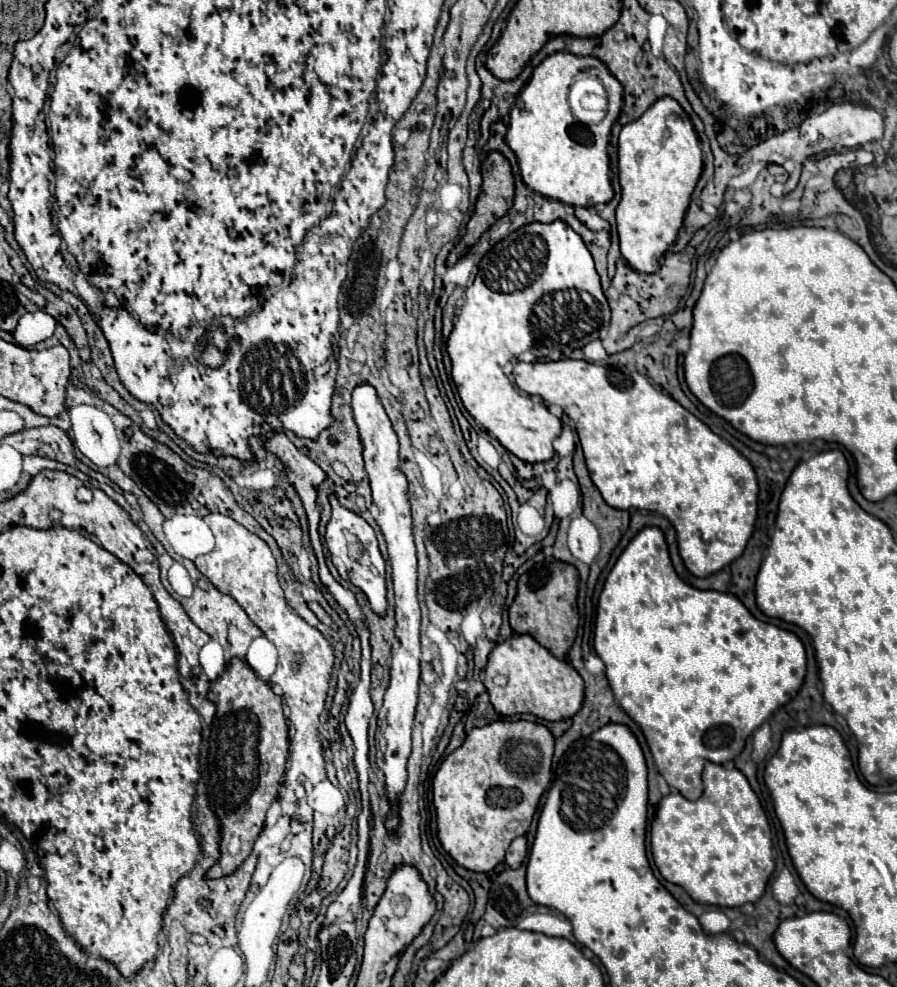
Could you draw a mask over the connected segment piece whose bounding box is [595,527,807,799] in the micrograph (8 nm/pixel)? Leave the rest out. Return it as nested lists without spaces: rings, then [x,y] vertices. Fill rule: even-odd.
[[[645,527],[641,529],[633,541],[627,545],[627,549],[621,553],[621,557],[617,559],[615,567],[611,569],[611,573],[607,575],[605,587],[601,591],[599,597],[599,609],[597,609],[597,623],[595,623],[595,651],[597,655],[603,659],[605,663],[605,673],[611,685],[611,691],[617,699],[617,703],[621,705],[621,709],[635,721],[641,725],[645,739],[649,743],[651,755],[655,759],[657,771],[665,777],[665,781],[669,783],[669,787],[675,787],[683,797],[687,799],[699,799],[703,789],[699,789],[699,777],[701,777],[701,769],[703,769],[703,759],[713,761],[713,763],[727,763],[733,761],[745,747],[745,741],[749,739],[749,735],[779,707],[783,707],[787,701],[791,701],[803,679],[807,673],[807,655],[805,655],[805,647],[801,643],[801,639],[785,629],[779,629],[771,623],[759,621],[755,619],[747,607],[731,593],[721,593],[721,591],[701,591],[695,589],[691,585],[687,585],[683,579],[679,579],[679,575],[673,569],[669,551],[667,551],[667,543],[663,537],[663,531],[659,527]]]

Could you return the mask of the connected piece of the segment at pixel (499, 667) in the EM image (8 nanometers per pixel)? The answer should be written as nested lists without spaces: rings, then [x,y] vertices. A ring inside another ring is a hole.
[[[513,635],[499,643],[489,655],[489,663],[483,671],[483,683],[489,691],[491,705],[503,717],[531,713],[545,721],[561,721],[573,717],[585,699],[585,683],[581,675],[565,659],[553,657],[531,635]],[[497,673],[505,673],[509,677],[505,687],[497,687],[493,683]]]

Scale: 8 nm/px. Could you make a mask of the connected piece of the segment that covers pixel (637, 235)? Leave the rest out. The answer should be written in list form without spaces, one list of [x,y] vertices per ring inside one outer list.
[[[661,97],[649,111],[633,123],[627,123],[619,135],[619,179],[623,187],[621,203],[617,205],[617,231],[621,241],[621,253],[627,263],[641,273],[655,273],[661,267],[661,259],[669,245],[675,243],[683,225],[685,211],[691,201],[691,193],[703,171],[703,151],[693,129],[689,115],[673,97]]]

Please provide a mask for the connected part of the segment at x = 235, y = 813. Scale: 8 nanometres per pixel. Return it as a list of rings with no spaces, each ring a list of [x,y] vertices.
[[[231,659],[227,669],[211,681],[211,689],[207,695],[215,705],[217,713],[211,725],[211,737],[209,737],[209,801],[213,811],[223,823],[223,835],[221,835],[221,859],[217,865],[213,865],[207,873],[207,877],[223,877],[231,875],[251,853],[255,839],[259,837],[265,813],[271,805],[271,801],[277,797],[279,781],[285,775],[285,759],[289,755],[289,733],[287,733],[287,719],[283,715],[283,699],[273,693],[271,685],[257,677],[257,673],[243,661],[243,659]]]

